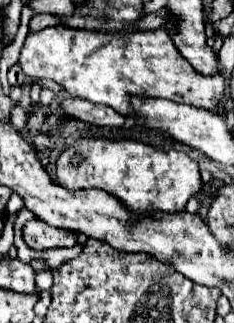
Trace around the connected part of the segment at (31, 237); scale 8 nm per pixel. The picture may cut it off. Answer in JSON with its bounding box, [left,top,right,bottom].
[22,218,76,250]

